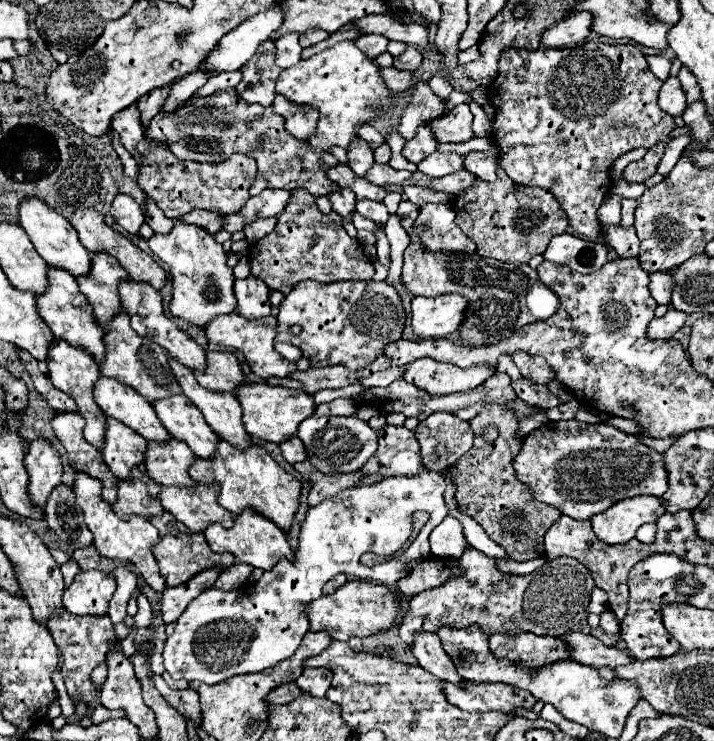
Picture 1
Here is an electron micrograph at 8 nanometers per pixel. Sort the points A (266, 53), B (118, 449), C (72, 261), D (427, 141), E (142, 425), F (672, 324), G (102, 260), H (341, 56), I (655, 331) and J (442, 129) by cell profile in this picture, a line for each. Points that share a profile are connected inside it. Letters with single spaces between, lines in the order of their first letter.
A
B
C
D
E
F I
G
H
J

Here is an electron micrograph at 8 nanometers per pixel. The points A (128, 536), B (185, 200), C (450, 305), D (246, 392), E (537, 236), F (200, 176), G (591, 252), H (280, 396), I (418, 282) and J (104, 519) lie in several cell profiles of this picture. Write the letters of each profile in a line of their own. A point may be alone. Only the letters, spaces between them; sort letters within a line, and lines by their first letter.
A J
B F
C
D H
E
G
I

